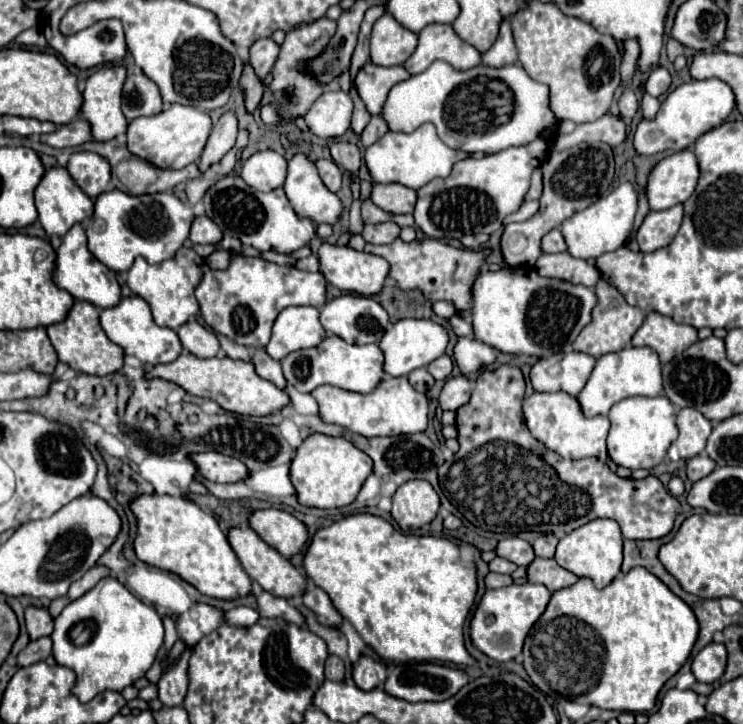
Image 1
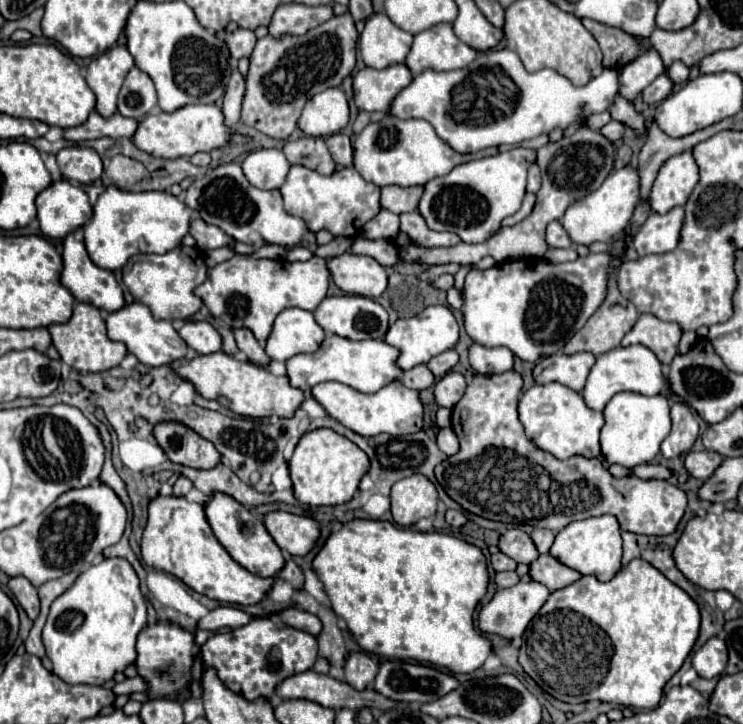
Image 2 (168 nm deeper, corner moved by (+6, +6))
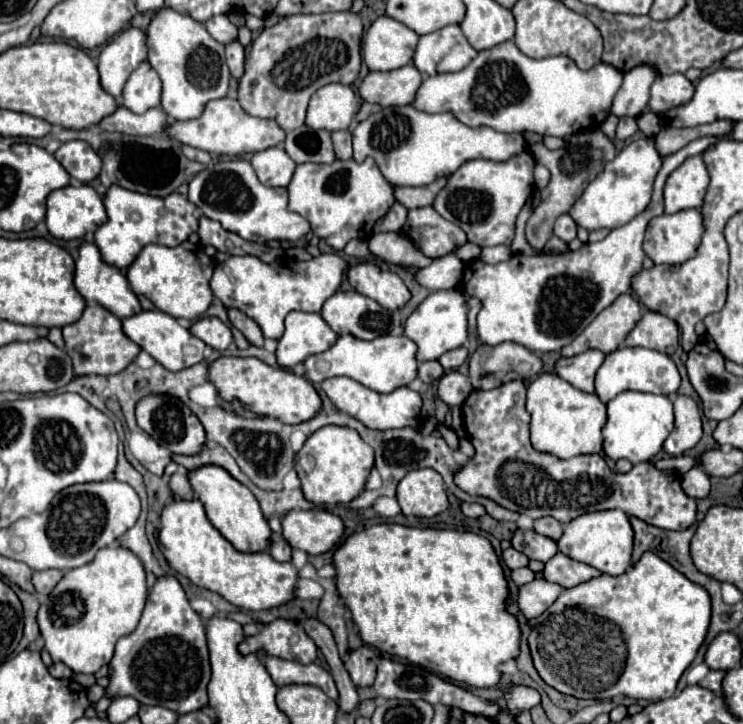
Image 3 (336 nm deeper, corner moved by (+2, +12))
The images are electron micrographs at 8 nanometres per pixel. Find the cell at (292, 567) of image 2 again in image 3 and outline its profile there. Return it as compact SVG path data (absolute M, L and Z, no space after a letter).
M273 536L273 546L269 548L269 554L271 554L277 562L289 562L293 550L291 550L291 546L289 546L283 538Z

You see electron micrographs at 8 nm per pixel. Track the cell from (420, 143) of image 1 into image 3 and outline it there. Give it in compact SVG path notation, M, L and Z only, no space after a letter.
M413 106L383 108L381 112L371 114L367 120L359 122L357 128L353 130L353 160L363 162L367 156L371 156L377 162L377 166L381 168L381 174L385 176L385 180L389 180L389 184L393 184L393 186L425 186L441 176L453 174L467 160L487 158L487 160L503 162L523 150L527 150L527 142L523 140L521 134L501 134L487 126L469 128L469 126L461 124L457 118L453 118L453 114L449 114L449 112L425 114L425 112L415 110Z

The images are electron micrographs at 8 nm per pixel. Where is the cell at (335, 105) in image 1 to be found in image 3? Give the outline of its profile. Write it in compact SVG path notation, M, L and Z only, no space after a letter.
M327 84L319 88L309 102L305 124L317 130L347 130L355 112L357 96L351 86L345 84Z

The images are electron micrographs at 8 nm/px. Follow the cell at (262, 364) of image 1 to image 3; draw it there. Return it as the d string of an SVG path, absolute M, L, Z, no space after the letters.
M231 308L231 310L229 310L229 322L231 322L253 346L263 348L263 332L261 332L261 328L259 328L249 316L245 316L243 312Z

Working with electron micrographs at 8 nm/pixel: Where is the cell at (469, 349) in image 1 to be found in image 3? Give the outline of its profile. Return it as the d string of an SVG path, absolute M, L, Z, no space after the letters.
M479 344L469 360L469 378L473 388L491 390L515 378L531 378L541 372L541 366L541 358L521 344Z

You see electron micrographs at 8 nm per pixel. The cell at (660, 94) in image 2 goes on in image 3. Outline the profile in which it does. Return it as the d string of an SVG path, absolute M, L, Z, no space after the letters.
M659 74L651 86L649 110L661 114L673 106L687 102L693 92L693 82L689 82L683 74Z

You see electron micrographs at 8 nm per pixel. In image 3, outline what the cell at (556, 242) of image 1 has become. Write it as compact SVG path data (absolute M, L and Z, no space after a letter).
M563 214L563 216L557 218L555 236L559 236L565 242L569 242L569 240L573 240L577 236L577 224L573 222L573 218L569 214Z

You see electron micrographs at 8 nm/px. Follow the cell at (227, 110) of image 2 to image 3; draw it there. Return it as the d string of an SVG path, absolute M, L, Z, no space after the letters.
M233 42L233 44L225 46L225 50L227 50L227 66L231 70L231 76L235 80L241 80L241 76L245 74L245 70L243 70L243 66L245 66L245 50L243 50L243 46L239 42Z

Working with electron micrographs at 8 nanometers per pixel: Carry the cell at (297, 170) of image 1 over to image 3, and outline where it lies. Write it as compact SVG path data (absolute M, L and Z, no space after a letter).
M367 158L365 162L357 164L355 160L335 160L333 164L299 164L295 168L295 174L287 186L289 190L289 208L301 216L305 216L305 220L311 224L311 230L323 238L329 246L333 246L335 250L343 250L345 244L351 238L361 238L361 240L369 240L371 232L373 232L373 224L385 216L385 212L393 206L395 196L393 196L393 186L383 178L383 174L379 172L377 164L373 158Z

